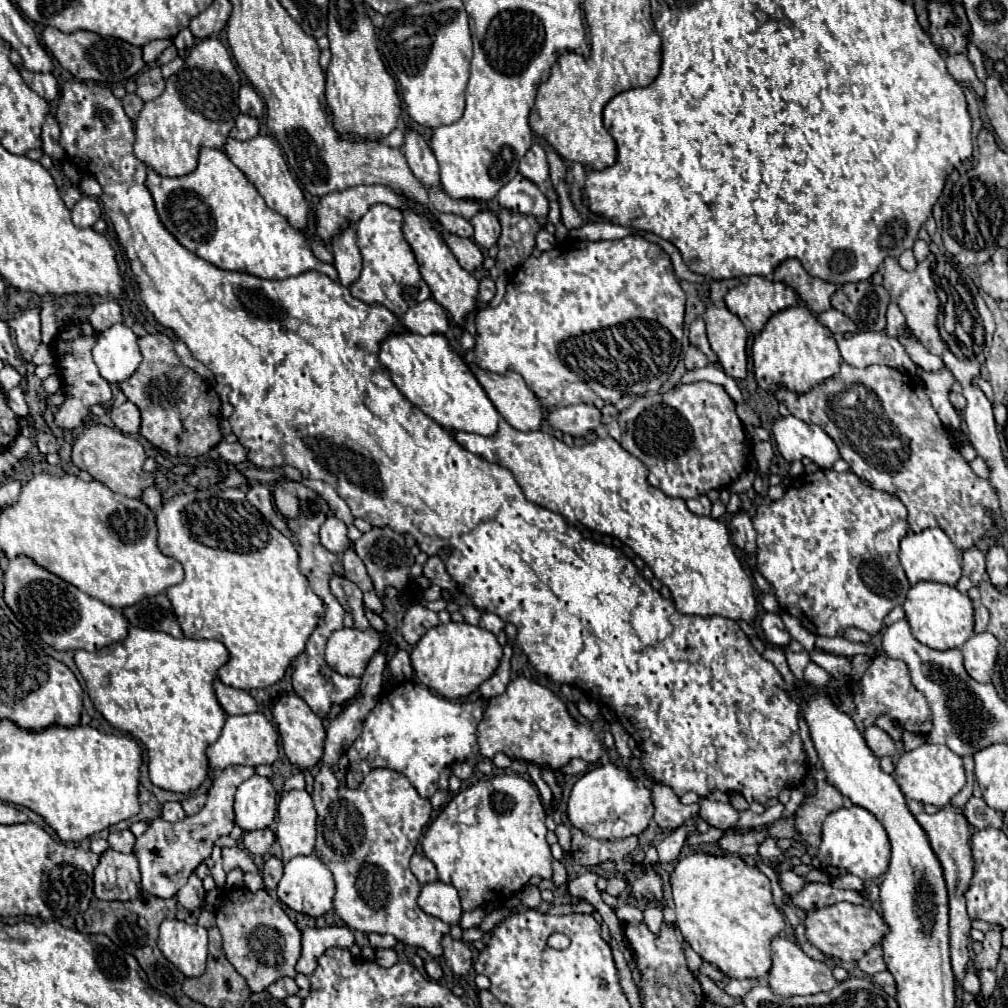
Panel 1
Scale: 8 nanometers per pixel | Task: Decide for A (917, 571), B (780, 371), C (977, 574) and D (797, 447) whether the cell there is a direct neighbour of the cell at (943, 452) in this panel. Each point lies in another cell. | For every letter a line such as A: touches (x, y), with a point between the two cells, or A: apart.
A: touches (940, 529)
B: touches (813, 387)
C: touches (970, 548)
D: touches (821, 428)

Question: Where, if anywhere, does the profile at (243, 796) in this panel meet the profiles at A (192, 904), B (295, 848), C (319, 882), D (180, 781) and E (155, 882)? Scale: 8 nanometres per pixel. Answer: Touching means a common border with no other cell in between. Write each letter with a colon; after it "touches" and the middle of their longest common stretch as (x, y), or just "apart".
A: apart
B: touches (276, 811)
C: apart
D: apart
E: touches (234, 796)

